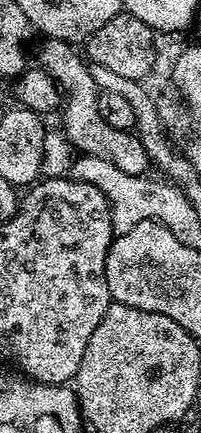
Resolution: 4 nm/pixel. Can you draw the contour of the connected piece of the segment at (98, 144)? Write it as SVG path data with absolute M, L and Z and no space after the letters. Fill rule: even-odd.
M48 37L42 42L44 44L39 52L38 63L60 86L63 97L63 130L68 140L78 149L77 152L110 162L117 170L122 170L130 176L146 175L151 163L141 140L134 131L114 129L102 117L99 102L101 94L89 73L86 59L76 53L78 51L74 45L67 44L64 40Z

